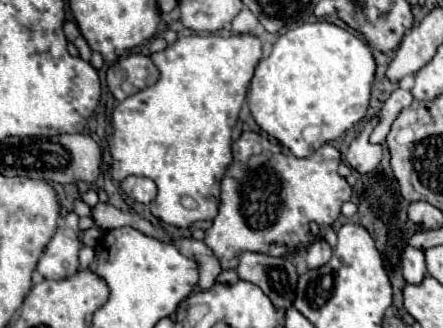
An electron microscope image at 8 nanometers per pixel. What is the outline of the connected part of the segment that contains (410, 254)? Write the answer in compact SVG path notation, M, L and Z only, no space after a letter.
M408 246L402 254L402 270L406 282L418 284L426 276L426 262L424 262L424 252L418 248Z

